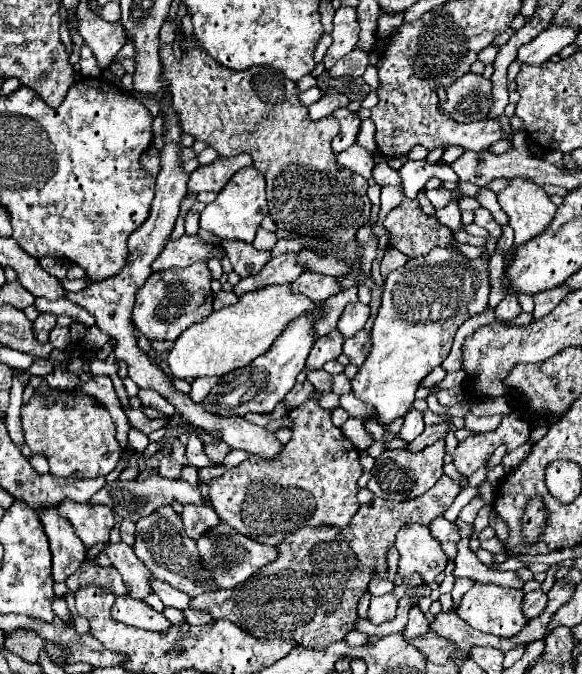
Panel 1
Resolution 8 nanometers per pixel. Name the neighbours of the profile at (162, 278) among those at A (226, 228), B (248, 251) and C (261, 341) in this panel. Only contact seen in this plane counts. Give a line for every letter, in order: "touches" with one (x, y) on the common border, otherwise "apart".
A: apart
B: apart
C: touches (192, 324)

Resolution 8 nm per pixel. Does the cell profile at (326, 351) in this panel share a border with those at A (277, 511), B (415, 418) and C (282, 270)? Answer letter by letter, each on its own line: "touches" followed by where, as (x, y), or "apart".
A: touches (314, 368)
B: apart
C: apart

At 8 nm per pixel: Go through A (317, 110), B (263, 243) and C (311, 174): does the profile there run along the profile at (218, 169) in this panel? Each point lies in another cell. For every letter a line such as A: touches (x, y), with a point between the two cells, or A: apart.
A: apart
B: apart
C: touches (238, 154)

